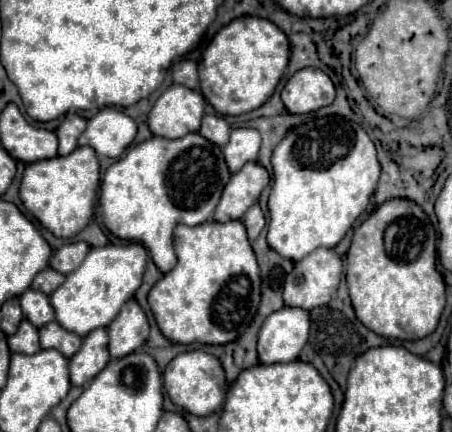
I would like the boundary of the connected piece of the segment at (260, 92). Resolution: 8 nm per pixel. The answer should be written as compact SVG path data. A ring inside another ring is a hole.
M238 17L224 25L198 63L200 89L206 101L222 115L240 115L260 107L282 79L290 57L290 43L284 31L262 17Z

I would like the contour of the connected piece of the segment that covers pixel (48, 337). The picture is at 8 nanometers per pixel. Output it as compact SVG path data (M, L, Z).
M50 321L46 327L40 327L40 345L44 349L56 349L70 359L82 345L82 337L66 331L58 321Z

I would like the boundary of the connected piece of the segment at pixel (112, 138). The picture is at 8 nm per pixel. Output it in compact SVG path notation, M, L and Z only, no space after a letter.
M104 107L88 119L88 127L78 145L90 145L98 155L118 159L130 147L134 137L136 121L114 107Z

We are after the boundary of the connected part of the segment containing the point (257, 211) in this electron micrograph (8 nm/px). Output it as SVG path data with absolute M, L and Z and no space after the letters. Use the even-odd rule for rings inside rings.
M254 203L254 205L248 209L248 213L244 215L242 221L244 221L246 229L248 229L248 239L256 239L256 237L260 235L260 231L264 229L264 225L266 225L264 213L262 213L262 209L260 209L258 203Z

